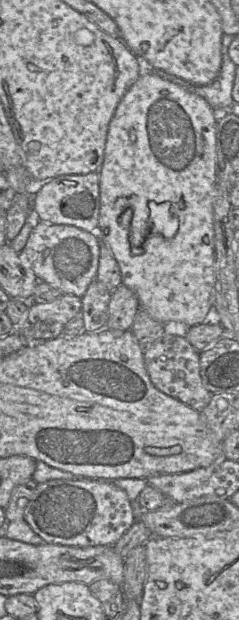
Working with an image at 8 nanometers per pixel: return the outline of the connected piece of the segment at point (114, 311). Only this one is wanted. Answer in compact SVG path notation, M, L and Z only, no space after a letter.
M121 284L111 293L105 328L120 331L131 329L139 310L140 304L136 294Z

